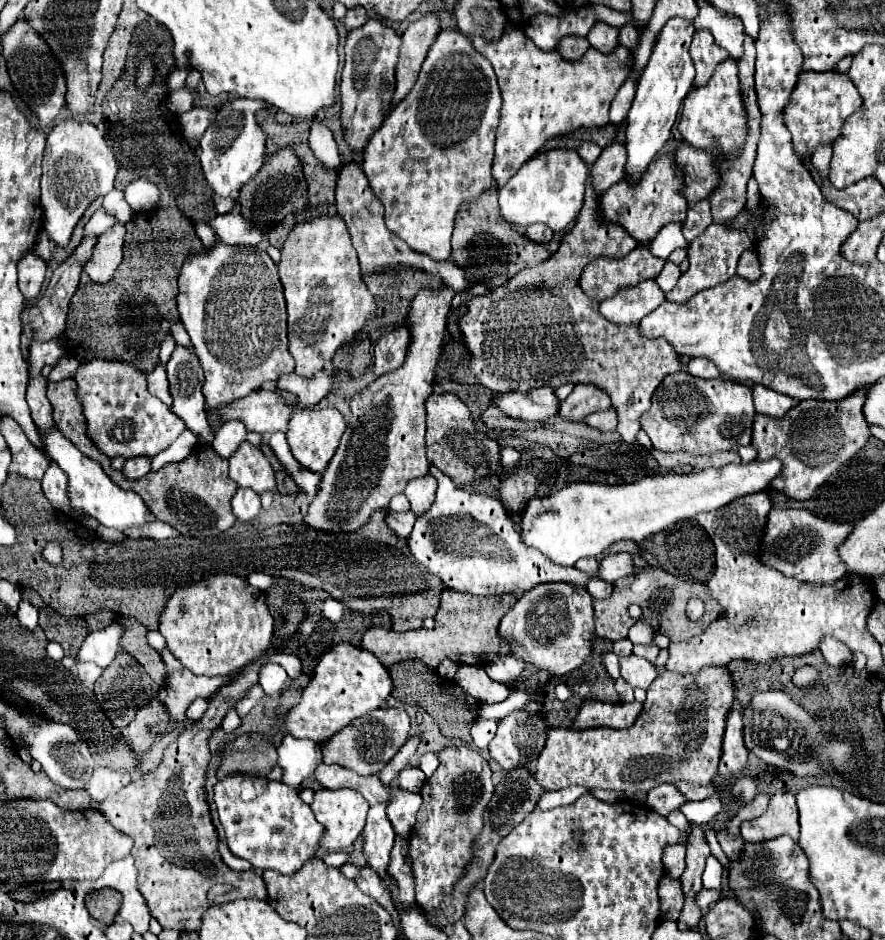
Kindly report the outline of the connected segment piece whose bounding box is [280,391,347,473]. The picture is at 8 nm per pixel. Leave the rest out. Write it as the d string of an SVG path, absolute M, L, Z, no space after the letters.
M281 391L280 395L287 401L288 405L295 407L286 433L287 442L293 457L305 469L309 469L313 473L323 473L323 469L327 467L327 461L331 461L331 457L335 455L335 449L339 445L339 439L341 439L341 435L343 435L343 431L347 427L343 415L337 409L333 409L333 407L302 410L296 408L297 397L295 395L286 391Z

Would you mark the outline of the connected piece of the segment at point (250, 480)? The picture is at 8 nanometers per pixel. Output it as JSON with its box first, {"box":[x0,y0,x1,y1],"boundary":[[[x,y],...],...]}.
{"box":[229,443,275,493],"boundary":[[[243,443],[243,449],[229,459],[229,475],[239,487],[249,487],[257,493],[275,489],[275,473],[259,447]]]}

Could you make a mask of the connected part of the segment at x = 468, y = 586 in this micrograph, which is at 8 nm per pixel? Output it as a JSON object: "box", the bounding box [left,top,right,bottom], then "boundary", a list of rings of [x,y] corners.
{"box":[409,465,587,597],"boundary":[[[433,465],[429,466],[429,474],[439,481],[435,505],[431,505],[425,517],[417,517],[409,535],[409,549],[411,555],[433,575],[441,577],[449,589],[477,597],[503,593],[515,593],[519,597],[539,583],[587,585],[587,573],[581,573],[575,567],[557,565],[537,549],[527,547],[499,499],[455,487],[453,481],[443,477]]]}

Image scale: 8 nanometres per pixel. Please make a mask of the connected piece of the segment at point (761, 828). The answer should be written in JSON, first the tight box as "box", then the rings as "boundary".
{"box":[741,789,799,843],"boundary":[[[779,789],[773,793],[765,815],[745,821],[741,825],[741,835],[747,843],[761,843],[781,835],[789,835],[793,841],[799,837],[799,811],[795,803],[795,793]]]}

